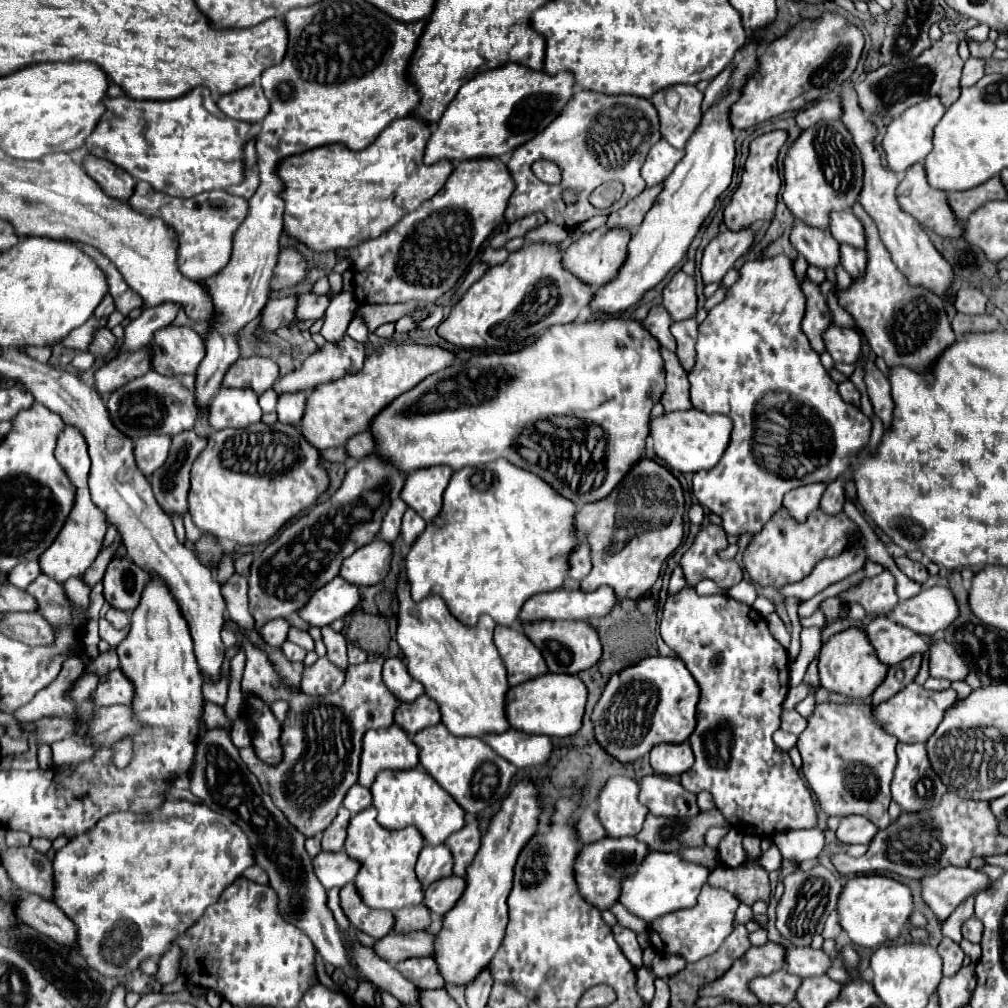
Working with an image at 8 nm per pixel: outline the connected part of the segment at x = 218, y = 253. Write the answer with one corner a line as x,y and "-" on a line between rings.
145,182
135,184
129,204
137,208
137,212
147,216
159,216
175,228
179,238
179,270
189,280
207,280
229,264
233,234
237,232
237,228
249,212
249,200
233,196
225,190
203,192
195,198
173,198
165,192
157,192
151,184

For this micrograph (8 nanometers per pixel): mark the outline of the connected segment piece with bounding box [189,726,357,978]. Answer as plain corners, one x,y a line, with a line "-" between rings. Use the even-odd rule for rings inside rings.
223,726
209,728
197,736
195,742
195,764
189,776
189,790
201,798
211,810
229,816
253,844
255,862
269,874
269,884
279,896
279,912
293,926
305,930
305,934
315,944
317,952
325,962
341,968
347,978
357,978
347,952
343,948
339,926
327,908
327,892
313,874
311,858
305,852
305,836
297,832
285,820
283,812
273,804
271,796
259,786
259,780
249,772
245,762
239,758
239,750
229,738
229,730

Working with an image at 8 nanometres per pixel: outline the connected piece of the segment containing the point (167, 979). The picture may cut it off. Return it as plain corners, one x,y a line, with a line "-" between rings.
171,946
157,962
157,972
153,974
153,978
157,982
161,982
163,986
165,984
171,984
175,982
177,978
177,968
179,968
179,948
177,946

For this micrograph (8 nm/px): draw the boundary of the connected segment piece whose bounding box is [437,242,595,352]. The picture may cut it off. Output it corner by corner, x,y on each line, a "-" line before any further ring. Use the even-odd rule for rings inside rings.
533,242
511,252
505,264
489,268
463,298
453,306
449,316
437,326
437,334
461,348
495,348
519,350
519,344
529,336
555,324
569,324
579,310
589,306
595,290
577,280
575,274
563,268
563,250
559,244

